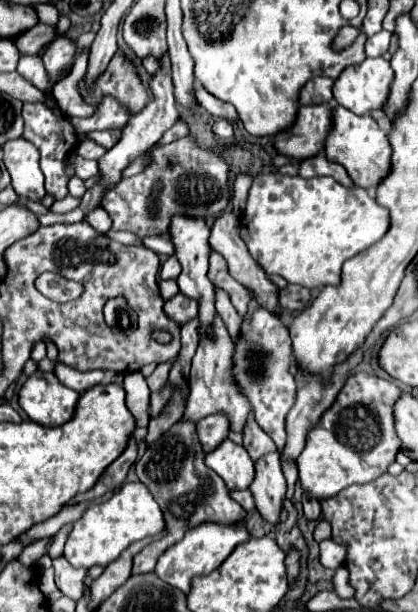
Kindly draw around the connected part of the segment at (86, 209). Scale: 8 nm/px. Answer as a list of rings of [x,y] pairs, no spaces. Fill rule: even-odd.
[[[167,53],[161,55],[159,65],[161,65],[159,71],[155,71],[155,73],[151,75],[151,81],[149,81],[149,91],[151,91],[151,95],[153,95],[151,101],[147,103],[139,113],[130,118],[127,127],[123,129],[121,141],[119,141],[115,147],[111,147],[111,149],[99,159],[99,175],[101,175],[101,179],[85,191],[85,195],[83,195],[83,199],[81,199],[81,203],[79,203],[77,209],[73,209],[73,211],[69,211],[69,213],[63,213],[63,215],[53,213],[53,211],[47,213],[47,215],[41,215],[41,225],[53,225],[53,223],[59,223],[59,221],[85,221],[87,213],[91,213],[93,209],[99,209],[99,207],[101,207],[105,191],[109,191],[109,187],[113,187],[113,185],[117,185],[117,183],[121,181],[123,169],[125,169],[129,163],[133,163],[139,155],[143,155],[149,147],[153,147],[153,145],[163,137],[163,133],[165,133],[167,129],[170,129],[173,123],[179,119],[179,115],[177,115],[177,111],[175,111],[177,107],[175,107],[174,86],[173,81],[171,81],[171,71],[169,71],[171,63],[169,63],[169,55],[167,55]]]

